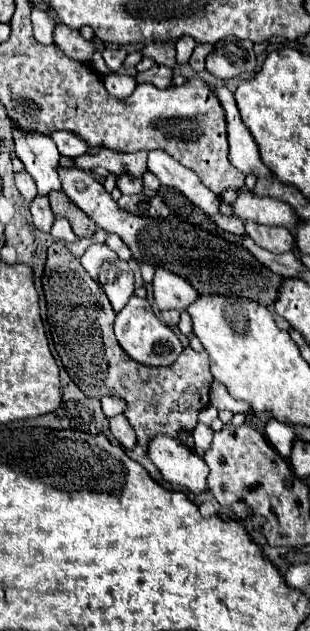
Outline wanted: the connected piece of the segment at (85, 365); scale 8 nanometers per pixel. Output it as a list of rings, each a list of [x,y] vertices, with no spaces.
[[[63,242],[49,246],[43,274],[47,298],[47,320],[59,358],[71,380],[89,398],[119,396],[127,400],[125,418],[137,432],[137,444],[147,450],[149,440],[157,434],[177,438],[181,432],[193,432],[197,414],[209,404],[209,388],[213,382],[209,370],[209,354],[185,348],[179,360],[169,368],[147,368],[131,360],[113,334],[115,312],[103,288],[85,272],[81,262],[65,248]]]

